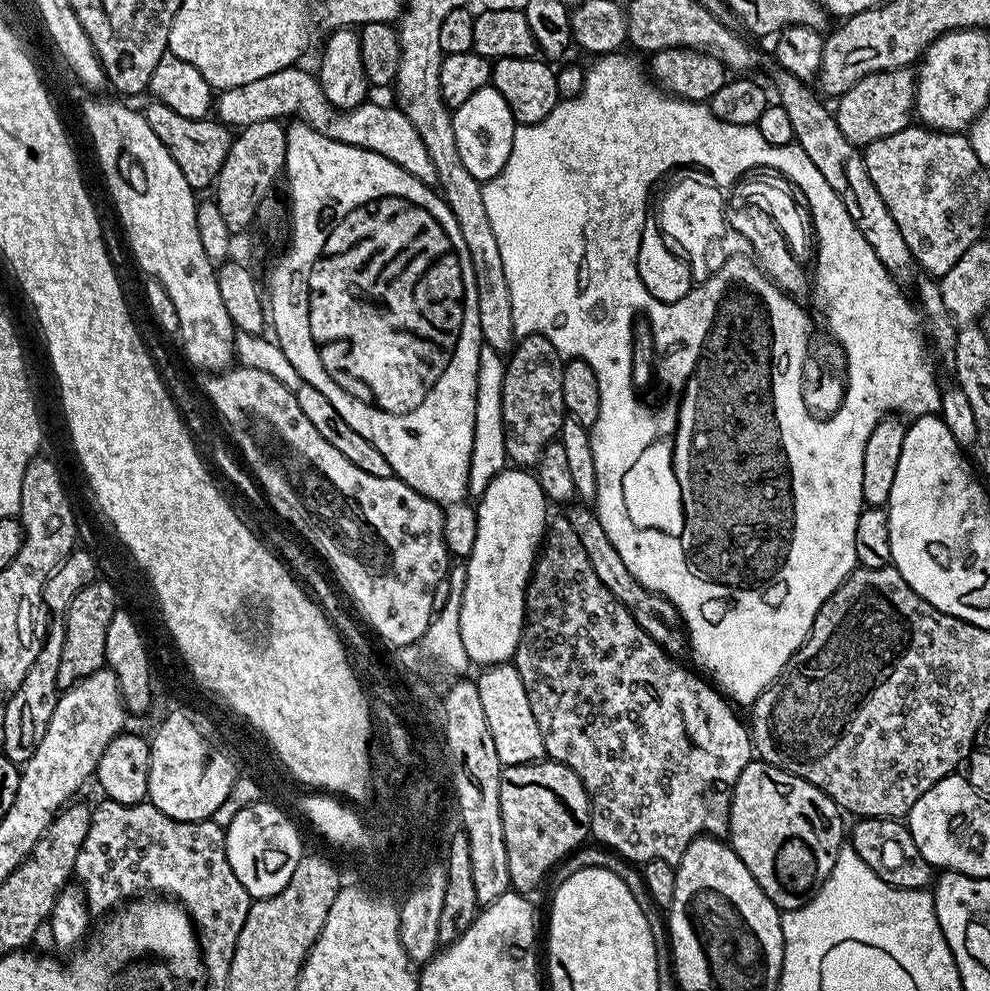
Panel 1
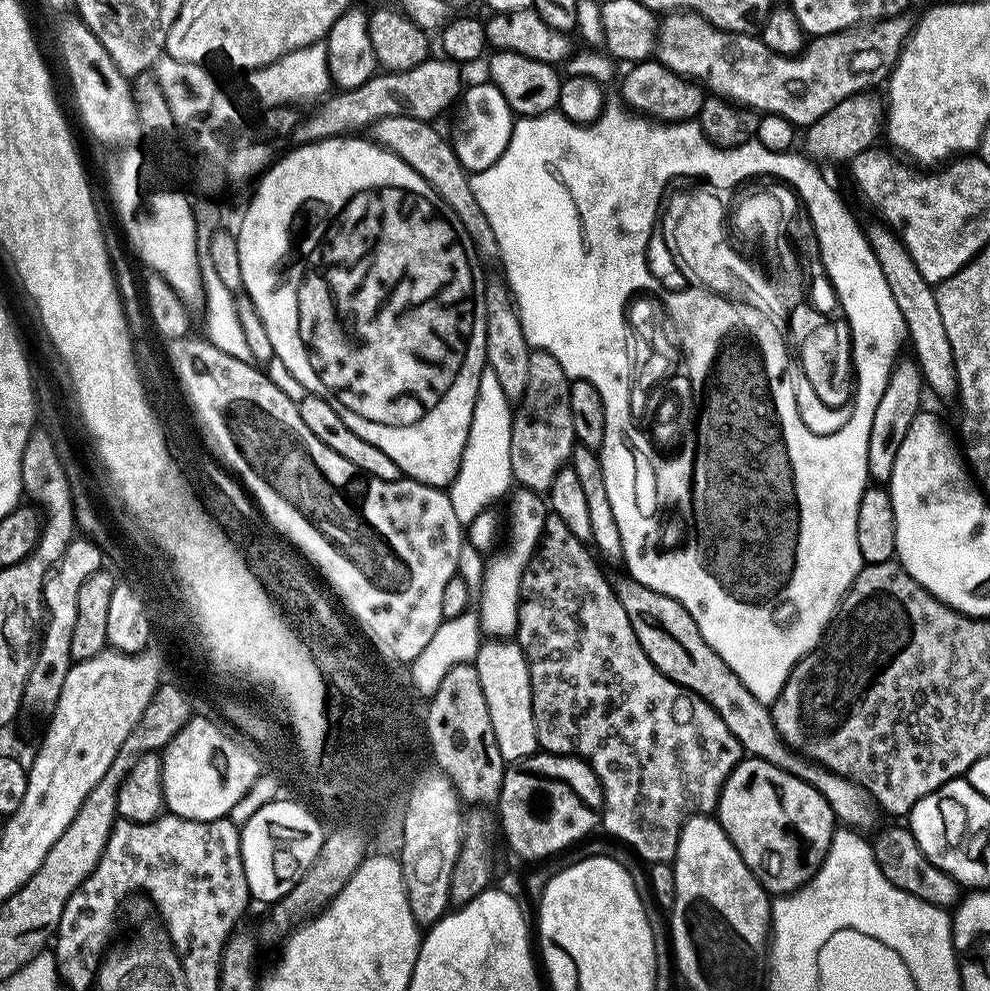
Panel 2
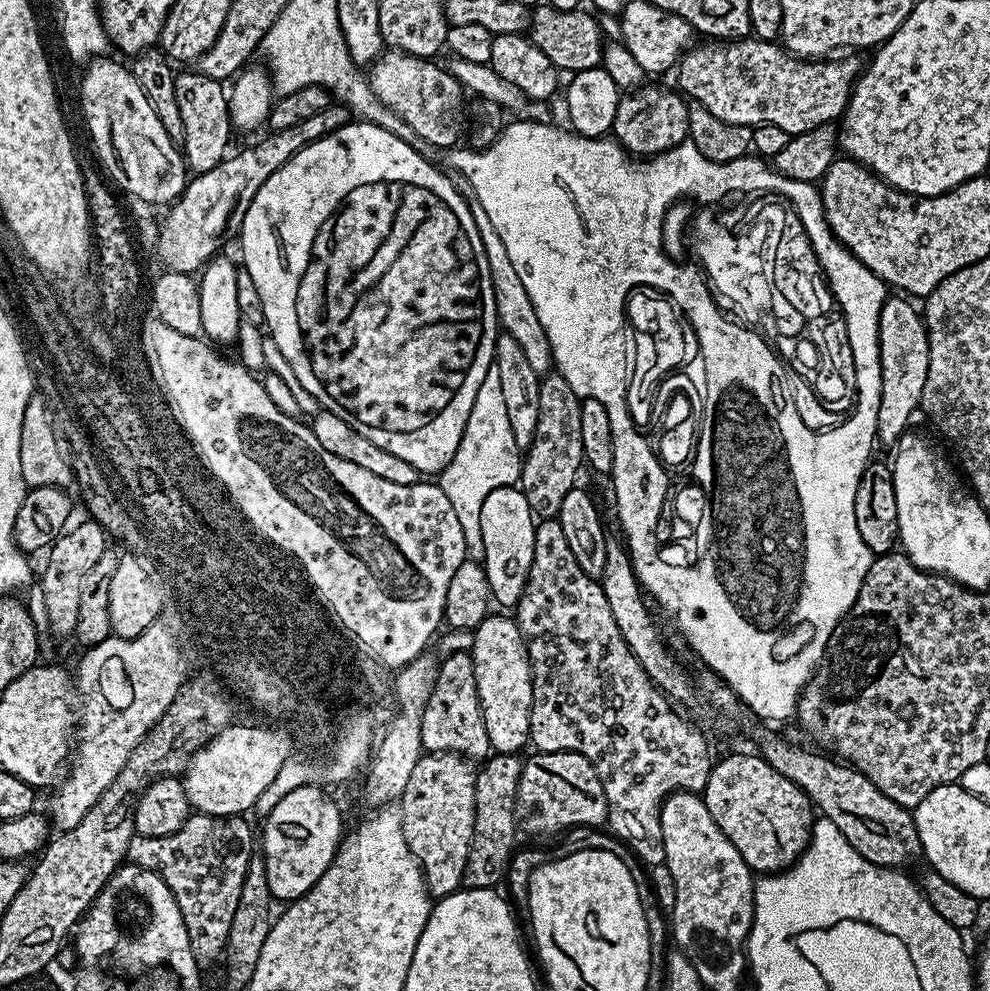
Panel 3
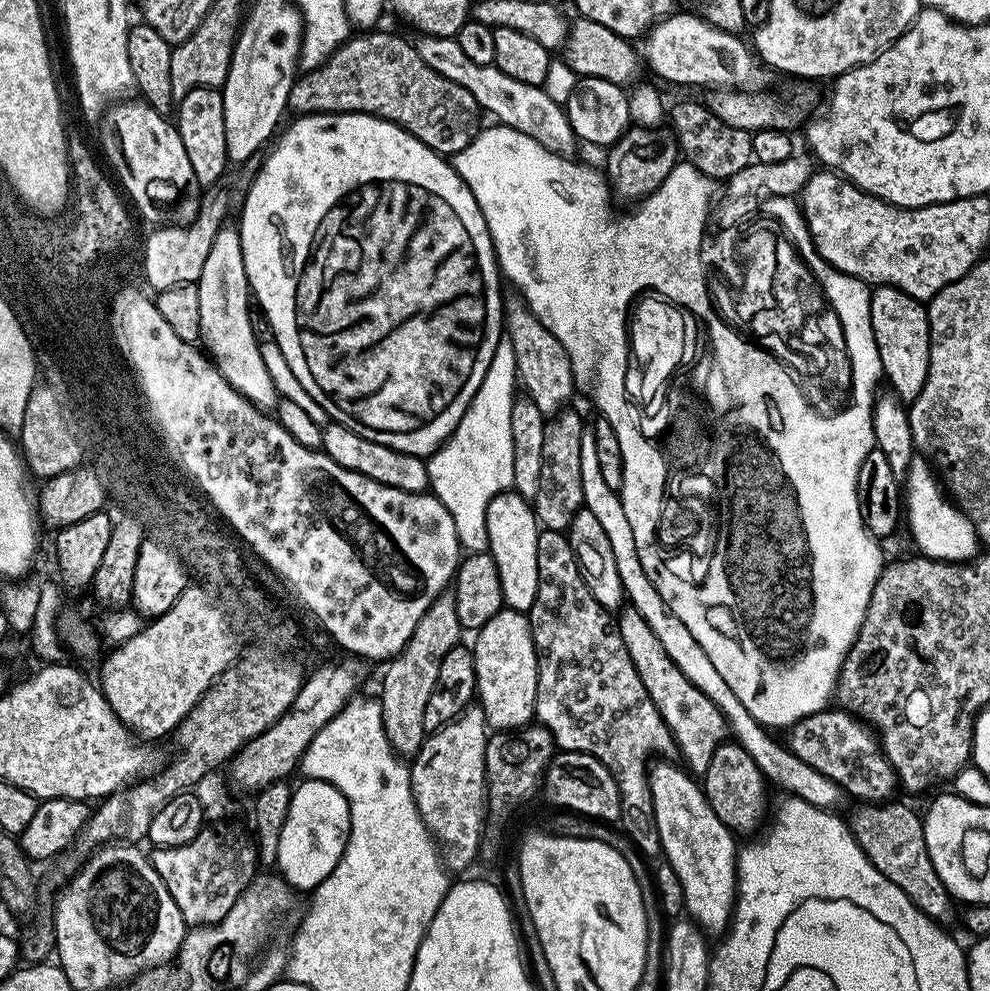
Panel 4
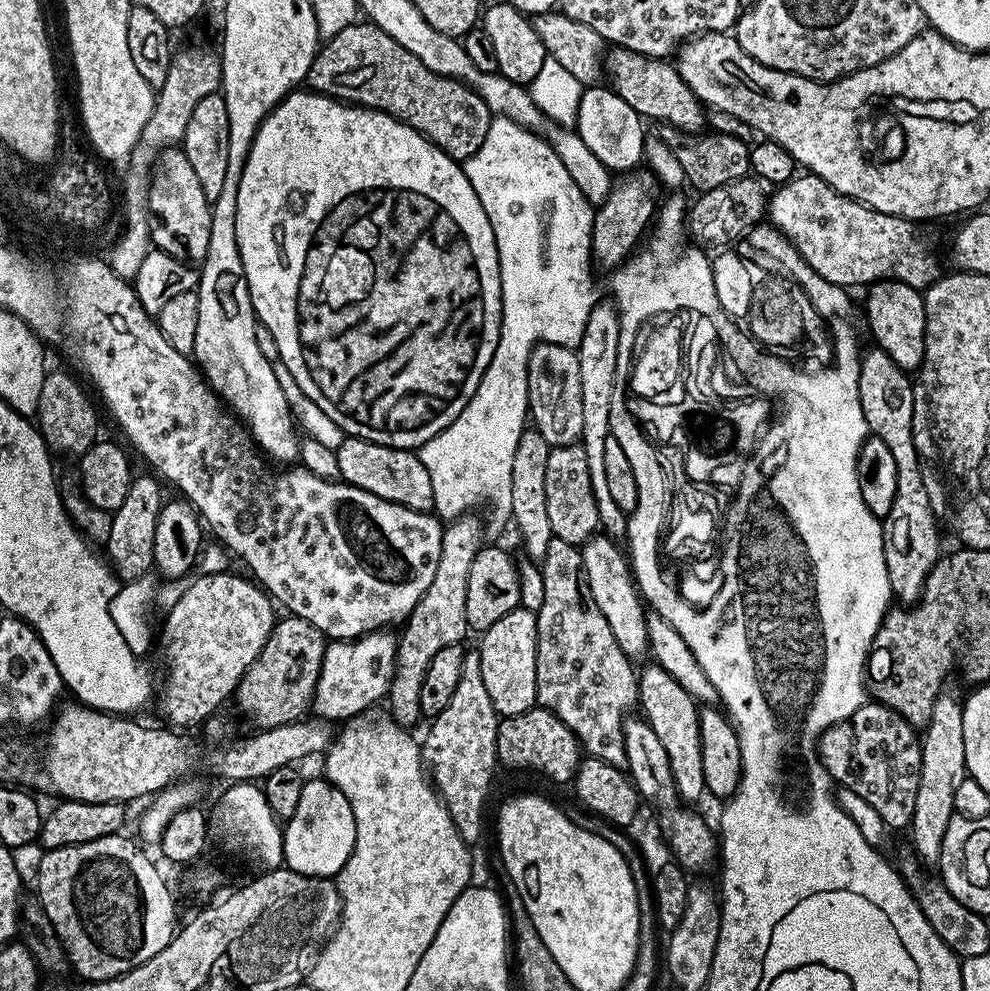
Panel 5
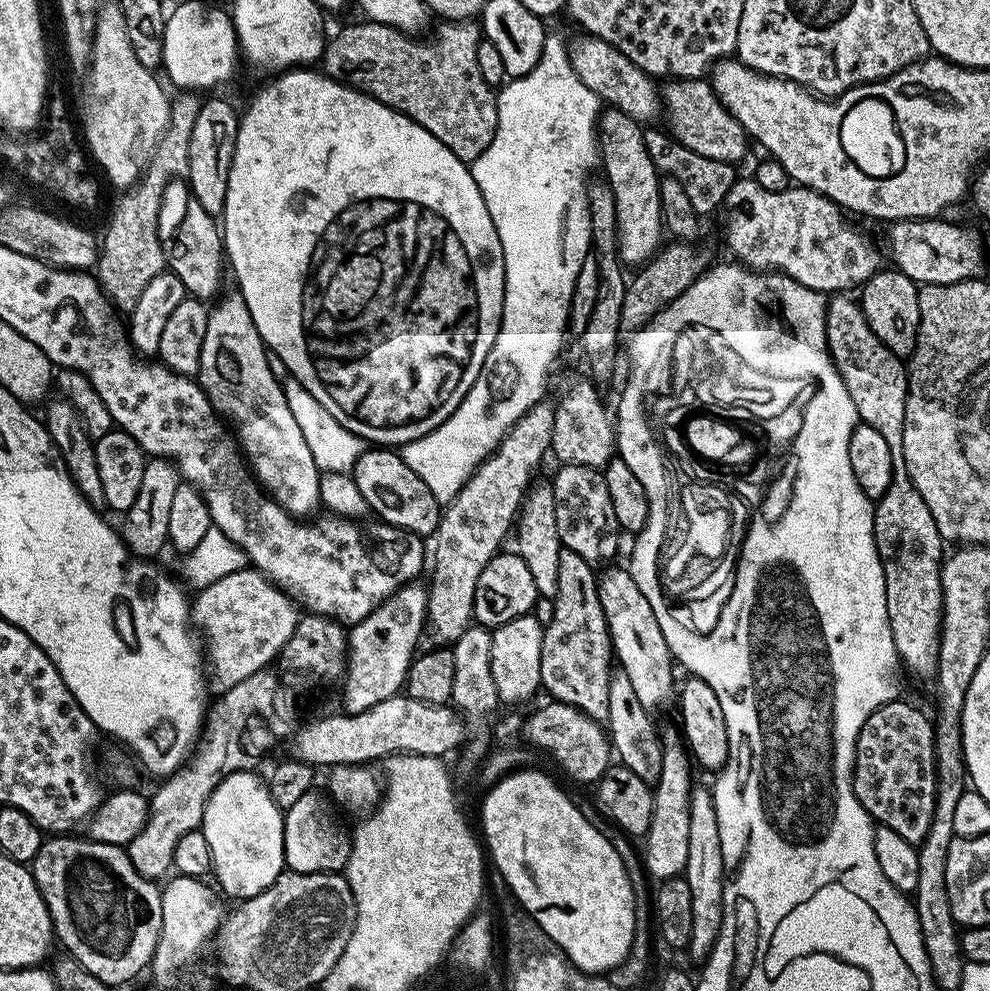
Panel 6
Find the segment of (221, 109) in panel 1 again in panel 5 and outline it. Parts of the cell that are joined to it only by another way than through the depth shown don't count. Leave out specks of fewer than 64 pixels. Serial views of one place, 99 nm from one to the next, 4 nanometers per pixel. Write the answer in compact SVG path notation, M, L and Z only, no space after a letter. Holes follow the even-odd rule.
M537 344L529 356L528 382L528 411L531 423L536 423L533 424L535 431L540 432L552 448L575 445L582 437L582 381L575 351L561 344Z

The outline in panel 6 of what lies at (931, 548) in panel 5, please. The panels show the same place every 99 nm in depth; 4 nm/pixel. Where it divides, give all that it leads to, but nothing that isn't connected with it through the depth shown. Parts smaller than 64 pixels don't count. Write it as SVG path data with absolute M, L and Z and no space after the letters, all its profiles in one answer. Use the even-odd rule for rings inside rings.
M836 294L828 300L828 311L825 312L826 334L828 335L828 352L840 371L842 382L846 382L846 390L850 390L850 398L856 407L857 417L863 423L874 426L882 438L890 446L890 466L892 481L881 500L875 501L872 517L874 518L874 538L876 549L882 562L882 574L886 582L886 614L890 622L890 634L896 647L899 663L904 664L920 680L935 681L940 657L940 622L944 610L944 591L940 581L940 570L946 559L946 541L938 534L938 526L934 522L934 514L930 514L930 506L922 502L922 494L910 482L910 474L906 470L906 454L902 454L902 430L906 418L906 398L908 397L908 369L905 361L896 356L870 330L864 317L864 310L851 295Z

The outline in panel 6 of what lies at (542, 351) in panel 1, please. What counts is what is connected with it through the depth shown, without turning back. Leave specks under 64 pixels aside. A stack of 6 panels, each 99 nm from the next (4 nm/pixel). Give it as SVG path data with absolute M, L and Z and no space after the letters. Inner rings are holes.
M560 464L551 477L554 490L554 515L558 518L558 538L561 545L586 558L593 566L603 565L620 548L622 529L610 503L604 473L599 468L581 464Z

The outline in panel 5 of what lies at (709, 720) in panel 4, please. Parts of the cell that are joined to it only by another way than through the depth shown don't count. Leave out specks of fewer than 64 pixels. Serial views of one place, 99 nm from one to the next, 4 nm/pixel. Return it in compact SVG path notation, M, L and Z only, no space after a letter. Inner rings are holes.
M652 662L645 672L638 676L638 708L643 719L658 734L662 746L666 749L666 758L670 758L670 774L674 778L676 793L681 801L692 802L705 795L704 771L702 770L702 742L700 741L700 708L692 697L666 670Z

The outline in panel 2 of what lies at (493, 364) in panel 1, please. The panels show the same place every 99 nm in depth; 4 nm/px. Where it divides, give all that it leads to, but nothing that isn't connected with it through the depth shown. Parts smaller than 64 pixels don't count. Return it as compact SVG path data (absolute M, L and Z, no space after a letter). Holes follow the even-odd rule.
M487 366L479 379L478 398L470 422L470 434L462 458L456 465L456 476L447 489L454 514L461 524L468 525L478 514L489 511L499 496L505 497L513 485L510 470L510 430L512 429L512 402L506 398L494 370Z

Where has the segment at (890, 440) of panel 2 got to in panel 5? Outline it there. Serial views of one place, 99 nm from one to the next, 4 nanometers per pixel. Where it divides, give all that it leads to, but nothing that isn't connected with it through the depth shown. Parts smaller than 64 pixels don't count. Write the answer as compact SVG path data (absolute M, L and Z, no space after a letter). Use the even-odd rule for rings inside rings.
M877 280L867 289L868 328L872 331L875 347L880 348L898 367L912 374L924 360L926 310L921 289L901 280Z

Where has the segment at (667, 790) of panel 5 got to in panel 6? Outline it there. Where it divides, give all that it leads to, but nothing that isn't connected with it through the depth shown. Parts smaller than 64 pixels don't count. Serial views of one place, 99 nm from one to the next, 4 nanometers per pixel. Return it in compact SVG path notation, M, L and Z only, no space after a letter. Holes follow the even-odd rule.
M622 670L613 671L608 687L608 719L606 731L611 743L613 753L618 757L619 763L625 764L638 778L645 780L647 784L655 785L660 777L662 766L662 743L661 733L656 733L652 725L653 713L642 702L638 702L638 694L631 684L630 678Z

